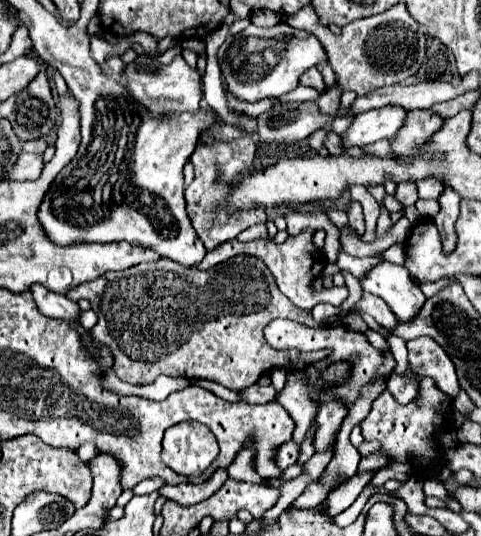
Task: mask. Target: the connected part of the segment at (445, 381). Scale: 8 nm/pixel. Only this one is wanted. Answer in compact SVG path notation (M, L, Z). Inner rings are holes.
M421 336L421 338L409 340L407 348L409 348L409 368L417 376L421 378L431 376L437 382L437 386L451 398L459 394L461 388L457 382L455 366L447 356L447 352L433 338Z

